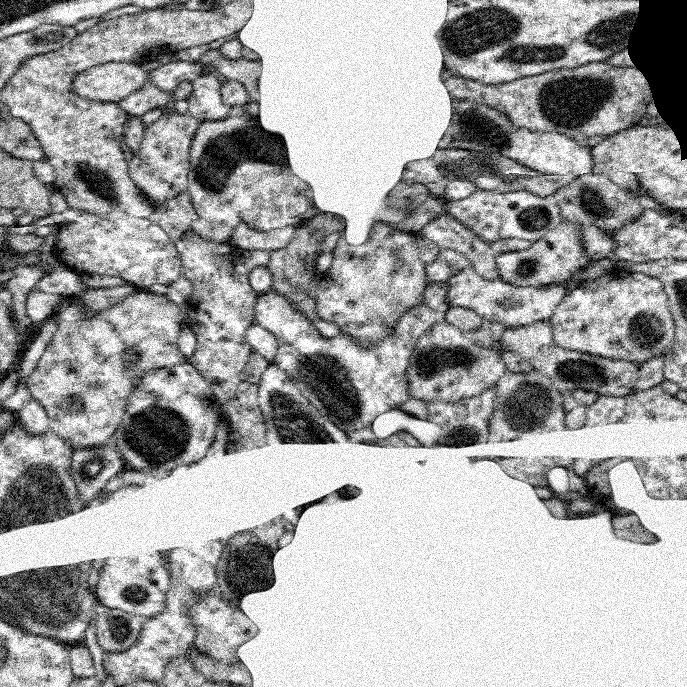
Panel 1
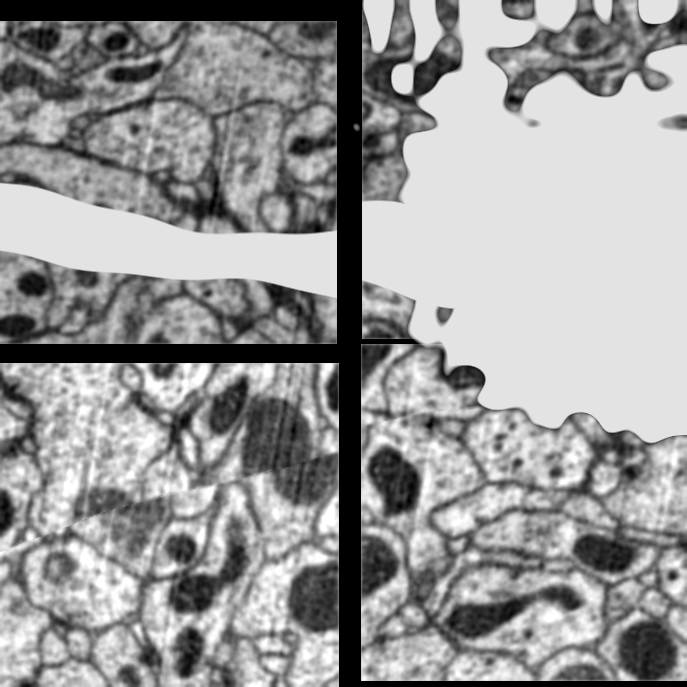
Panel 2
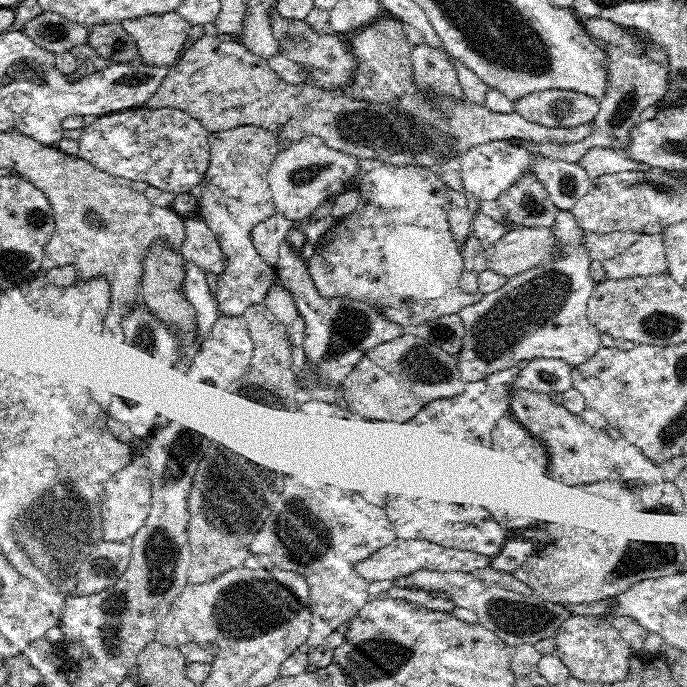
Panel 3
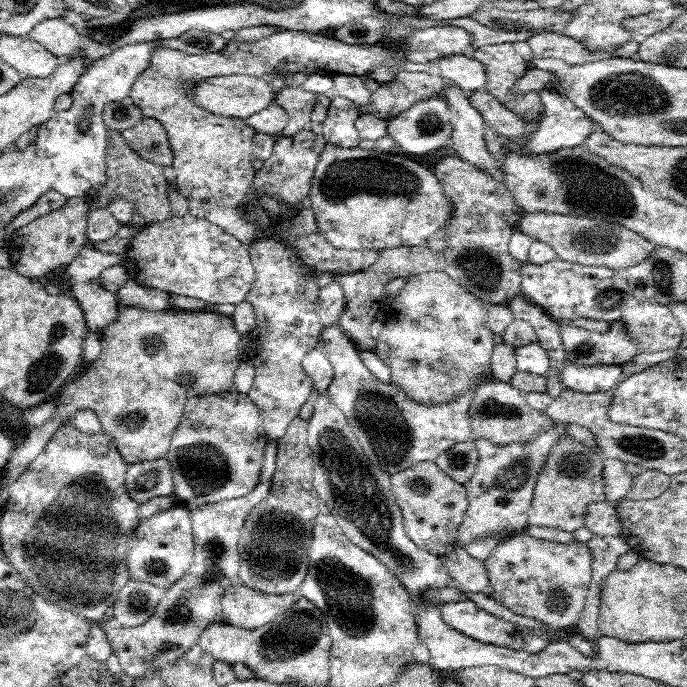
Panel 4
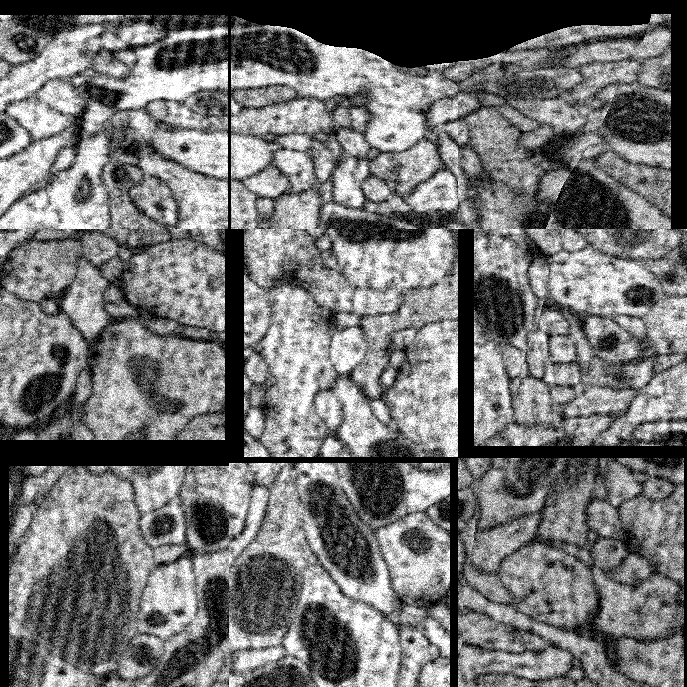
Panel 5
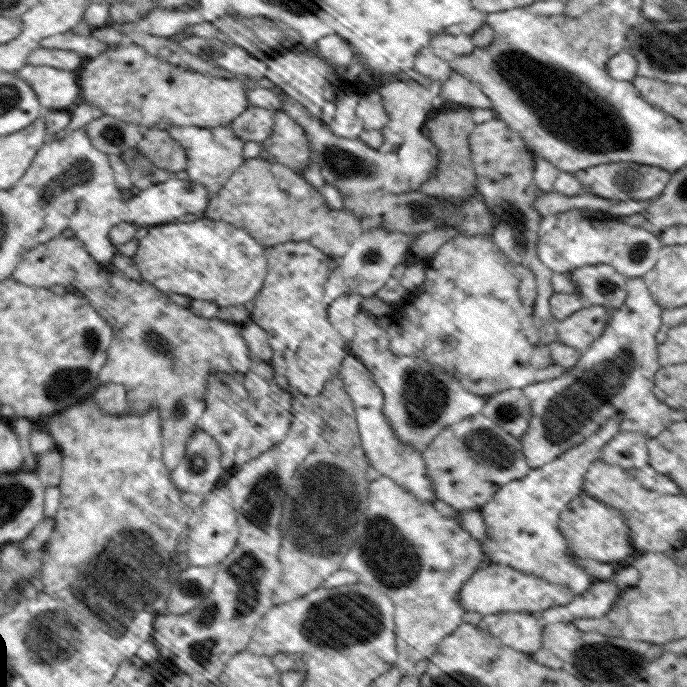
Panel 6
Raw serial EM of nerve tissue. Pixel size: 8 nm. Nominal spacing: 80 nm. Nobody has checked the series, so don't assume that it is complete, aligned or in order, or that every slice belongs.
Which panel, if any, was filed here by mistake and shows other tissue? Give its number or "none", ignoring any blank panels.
none

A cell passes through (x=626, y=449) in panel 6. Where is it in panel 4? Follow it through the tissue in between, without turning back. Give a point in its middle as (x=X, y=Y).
(x=602, y=519)

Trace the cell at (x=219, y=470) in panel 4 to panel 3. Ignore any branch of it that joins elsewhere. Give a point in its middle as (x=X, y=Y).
(x=162, y=292)

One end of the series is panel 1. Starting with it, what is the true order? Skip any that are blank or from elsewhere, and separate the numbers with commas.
1, 4, 5, 6, 3, 2

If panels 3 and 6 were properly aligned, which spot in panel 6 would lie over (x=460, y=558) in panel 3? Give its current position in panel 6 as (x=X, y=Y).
(x=541, y=595)

